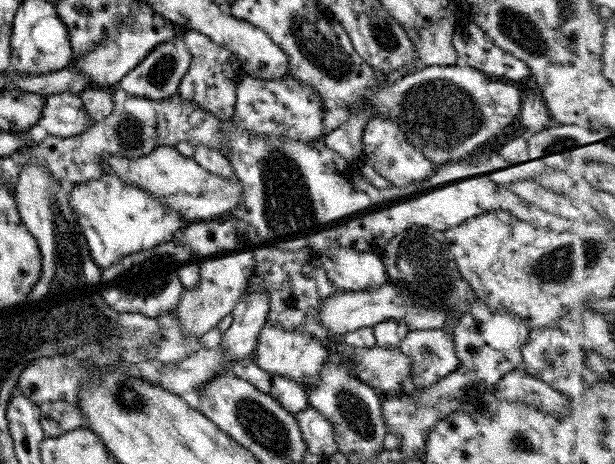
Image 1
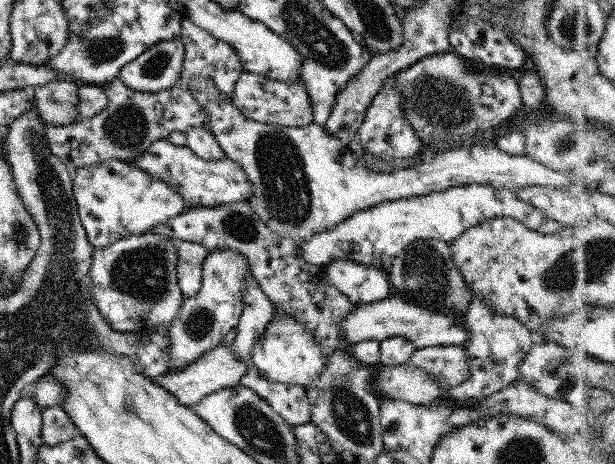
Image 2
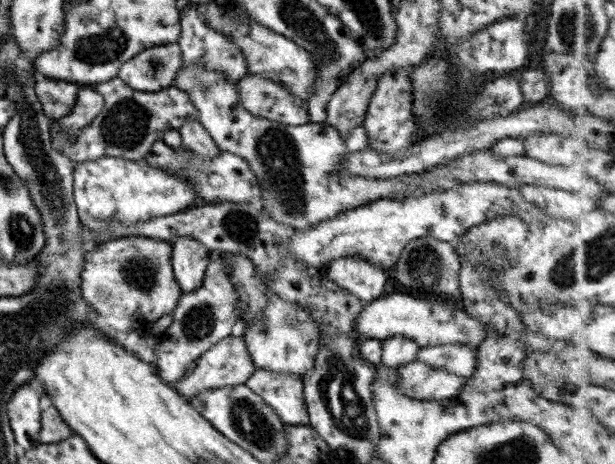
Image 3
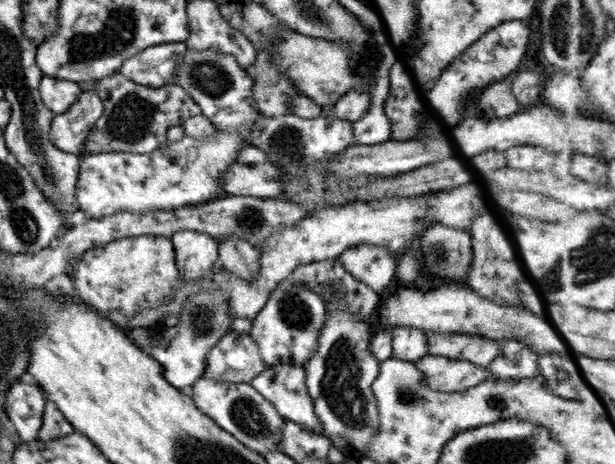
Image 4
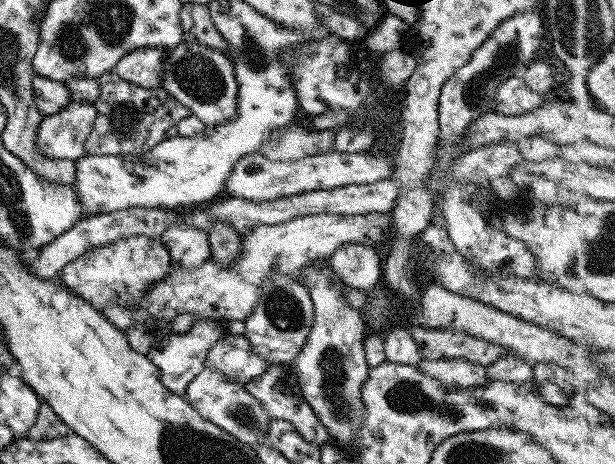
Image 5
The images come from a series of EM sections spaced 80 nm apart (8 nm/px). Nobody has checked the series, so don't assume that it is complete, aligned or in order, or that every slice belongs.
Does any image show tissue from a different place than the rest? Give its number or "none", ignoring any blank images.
none

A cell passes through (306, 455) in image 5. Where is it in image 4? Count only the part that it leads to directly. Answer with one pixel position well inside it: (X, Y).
(308, 449)

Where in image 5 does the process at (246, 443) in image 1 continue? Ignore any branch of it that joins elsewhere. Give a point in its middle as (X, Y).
(229, 406)

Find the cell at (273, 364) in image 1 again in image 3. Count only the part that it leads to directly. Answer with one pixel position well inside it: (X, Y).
(283, 340)

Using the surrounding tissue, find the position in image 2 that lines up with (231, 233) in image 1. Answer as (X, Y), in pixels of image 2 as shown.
(228, 222)

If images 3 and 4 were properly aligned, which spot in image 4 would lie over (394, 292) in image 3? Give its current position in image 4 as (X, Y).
(405, 286)

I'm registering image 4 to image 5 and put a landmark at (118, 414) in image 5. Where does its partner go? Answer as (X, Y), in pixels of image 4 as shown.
(122, 412)

